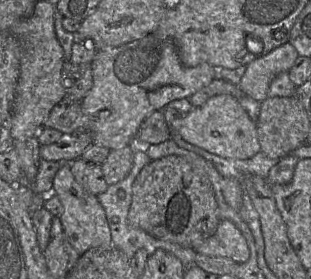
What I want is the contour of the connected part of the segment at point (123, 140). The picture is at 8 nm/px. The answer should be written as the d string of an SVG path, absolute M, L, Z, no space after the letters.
M154 34L96 51L91 68L93 85L80 101L81 117L77 131L88 131L92 136L93 144L109 150L129 146L145 118L152 112L163 110L174 100L189 98L215 79L213 66L203 62L195 67L185 67L179 59L175 44L171 40L161 39Z

